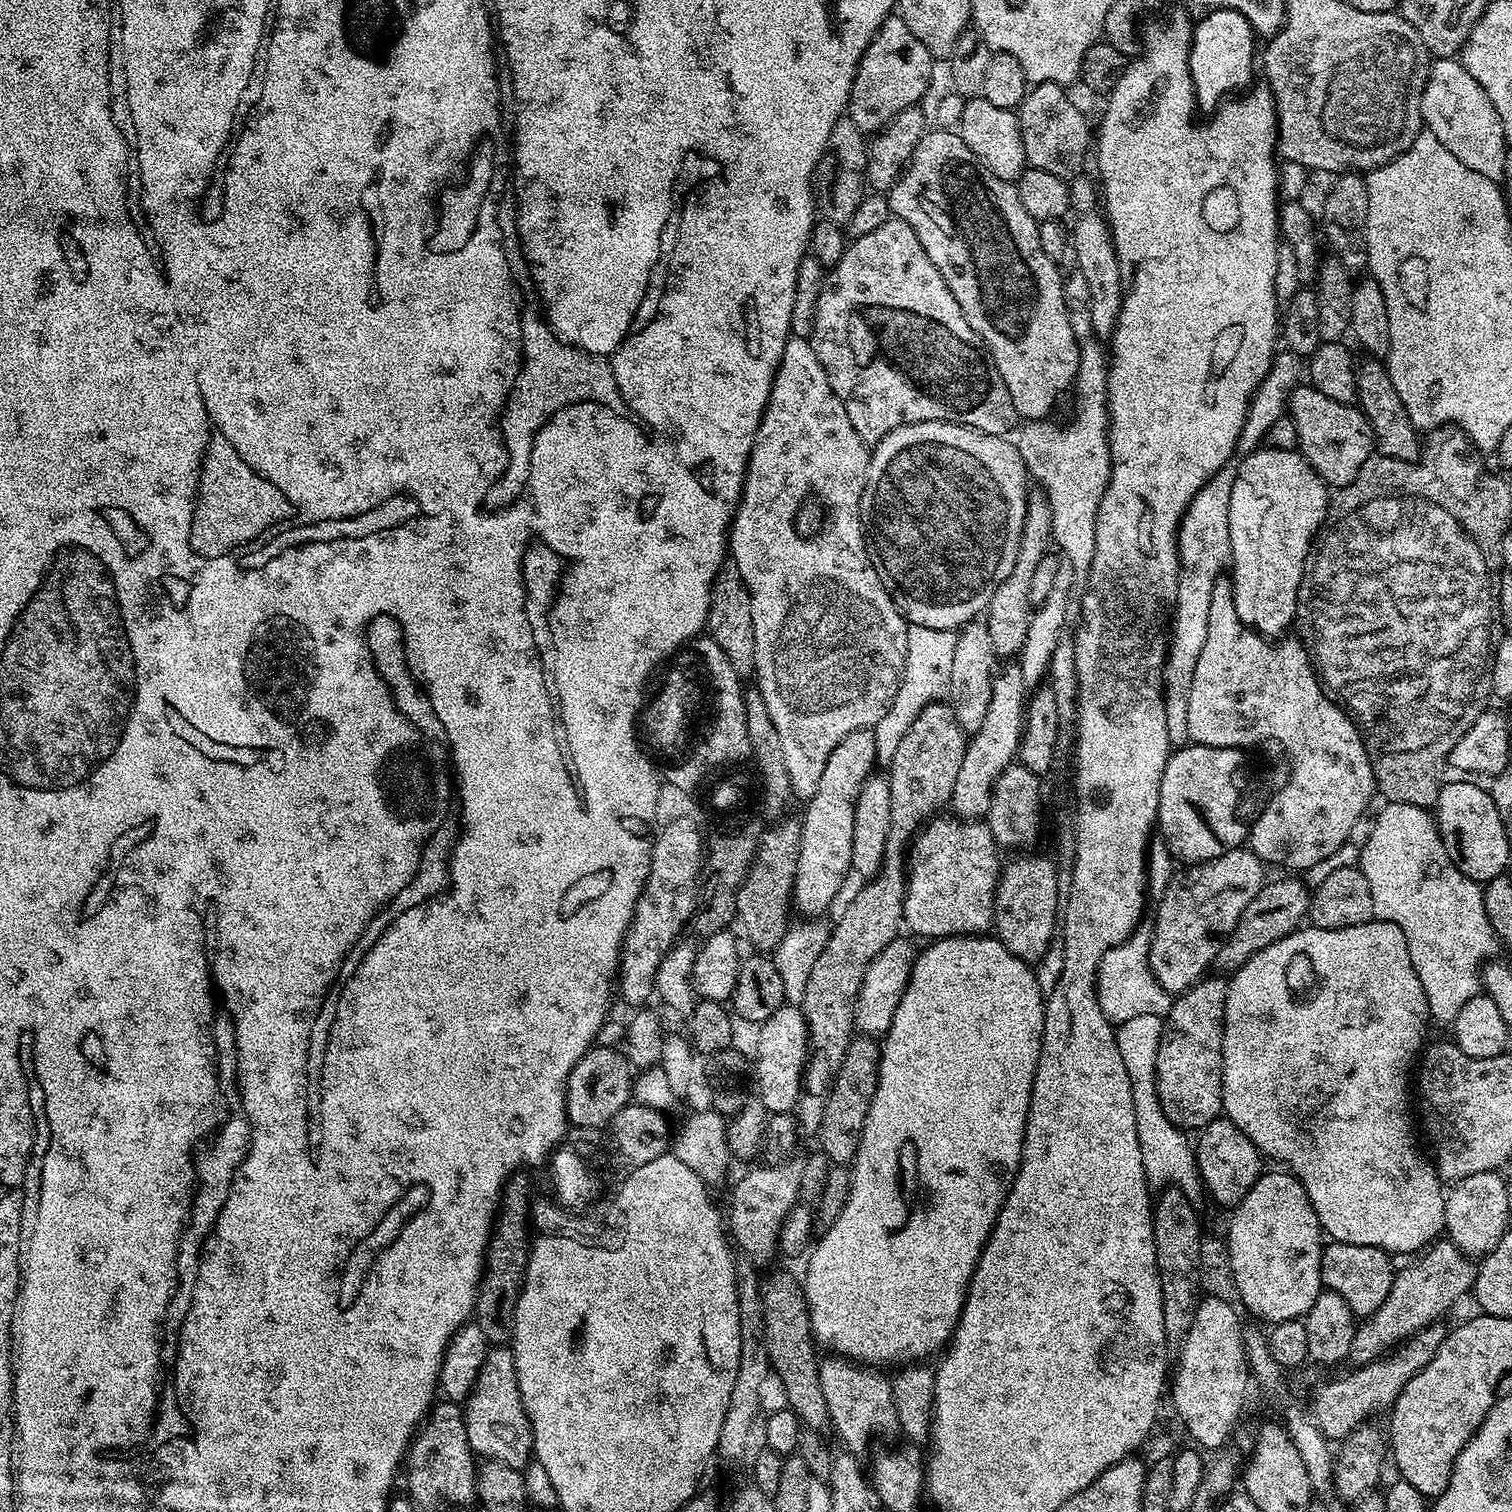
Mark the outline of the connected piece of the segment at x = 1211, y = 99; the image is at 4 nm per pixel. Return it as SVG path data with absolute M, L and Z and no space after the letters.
M1229 8L1211 9L1203 16L1193 27L1188 69L1195 87L1197 109L1201 113L1210 114L1231 94L1247 89L1253 83L1252 63L1258 60L1258 36L1245 16Z

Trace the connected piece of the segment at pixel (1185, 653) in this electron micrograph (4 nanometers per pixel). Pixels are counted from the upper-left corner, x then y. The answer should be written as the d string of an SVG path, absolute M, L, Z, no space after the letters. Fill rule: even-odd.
M1229 462L1211 478L1191 500L1180 522L1177 544L1179 546L1179 584L1174 601L1174 628L1170 636L1169 653L1164 668L1164 705L1166 706L1166 730L1173 747L1183 747L1188 741L1186 730L1187 703L1190 702L1190 685L1198 656L1206 642L1209 621L1210 596L1216 579L1231 563L1229 510L1230 495L1237 476L1237 465Z

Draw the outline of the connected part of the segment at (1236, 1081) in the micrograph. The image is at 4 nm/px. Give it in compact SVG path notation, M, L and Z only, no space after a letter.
M1370 919L1365 924L1358 926L1346 926L1345 928L1314 928L1311 926L1301 926L1295 932L1291 932L1286 938L1282 938L1278 942L1274 942L1270 946L1266 946L1262 950L1258 950L1258 954L1254 954L1242 967L1237 968L1231 973L1228 980L1228 994L1226 996L1226 1006L1224 1007L1224 1111L1223 1115L1230 1122L1234 1122L1234 1126L1238 1126L1238 1130L1242 1130L1242 1134L1246 1134L1246 1138L1250 1138L1250 1142L1254 1142L1254 1146L1260 1151L1261 1157L1277 1160L1277 1165L1283 1166L1287 1171L1291 1172L1297 1180L1302 1182L1302 1186L1306 1190L1306 1194L1310 1198L1310 1202L1314 1206L1314 1210L1318 1214L1318 1222L1321 1229L1325 1233L1329 1232L1329 1237L1338 1242L1350 1242L1358 1246L1374 1246L1381 1248L1382 1251L1389 1254L1397 1254L1396 1252L1412 1252L1419 1253L1421 1250L1427 1249L1445 1231L1444 1227L1444 1197L1445 1189L1442 1187L1440 1175L1436 1172L1436 1165L1431 1159L1424 1160L1424 1156L1420 1153L1420 1148L1416 1145L1416 1136L1412 1133L1412 1116L1408 1113L1408 1075L1413 1075L1414 1065L1417 1063L1418 1057L1421 1055L1422 1049L1425 1047L1426 1039L1424 1035L1428 1032L1428 1024L1430 1025L1430 1017L1428 1014L1428 1003L1426 1002L1426 994L1422 990L1422 982L1418 982L1418 974L1414 974L1414 962L1410 962L1410 950L1406 950L1406 934L1402 934L1402 930L1394 922L1386 922L1385 920Z

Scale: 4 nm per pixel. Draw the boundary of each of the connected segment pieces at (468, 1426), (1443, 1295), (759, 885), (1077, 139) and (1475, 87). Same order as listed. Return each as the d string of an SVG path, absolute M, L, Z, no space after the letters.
M489 1347L476 1385L466 1401L464 1429L468 1435L468 1444L477 1457L497 1460L519 1469L523 1469L533 1459L532 1427L522 1406L511 1347Z
M1447 1238L1437 1239L1427 1251L1413 1260L1416 1261L1409 1268L1404 1268L1401 1272L1399 1269L1393 1275L1390 1294L1386 1294L1382 1306L1378 1306L1372 1316L1359 1321L1351 1354L1351 1359L1356 1360L1357 1365L1371 1364L1373 1360L1381 1359L1409 1336L1437 1323L1447 1308L1452 1308L1459 1302L1460 1296L1467 1292L1469 1295L1475 1289L1477 1261L1458 1250L1458 1246Z
M788 819L773 823L769 827L772 829L761 835L754 862L749 866L746 878L736 895L736 920L744 927L749 942L756 947L753 949L760 954L775 953L790 927L788 911L791 913L794 908L792 891L798 870L801 821Z
M1034 84L1019 106L1020 129L1022 130L1022 146L1027 167L1046 170L1050 174L1058 174L1058 178L1071 181L1084 168L1084 159L1089 159L1090 145L1094 140L1094 132L1088 129L1088 120L1084 112L1068 97L1069 89L1062 84Z
M1437 57L1428 69L1427 84L1423 88L1422 116L1430 131L1458 162L1482 174L1484 178L1501 181L1504 177L1505 154L1508 145L1501 118L1486 90L1455 57Z

